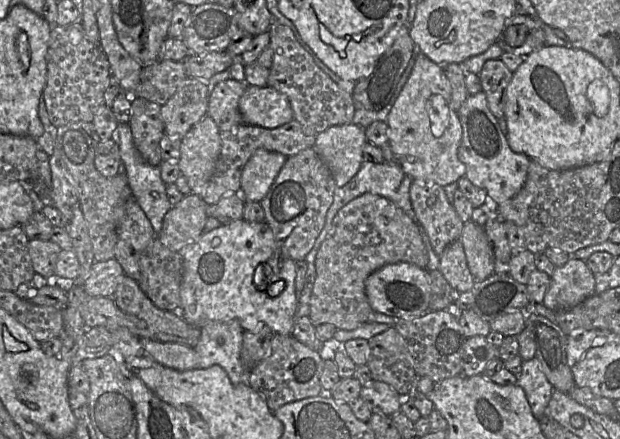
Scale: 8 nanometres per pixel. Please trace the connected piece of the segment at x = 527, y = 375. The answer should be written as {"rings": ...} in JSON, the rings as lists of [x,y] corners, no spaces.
{"rings":[[[536,357],[522,361],[522,370],[517,377],[517,384],[523,388],[534,417],[540,420],[545,416],[545,409],[554,388],[544,375]]]}

